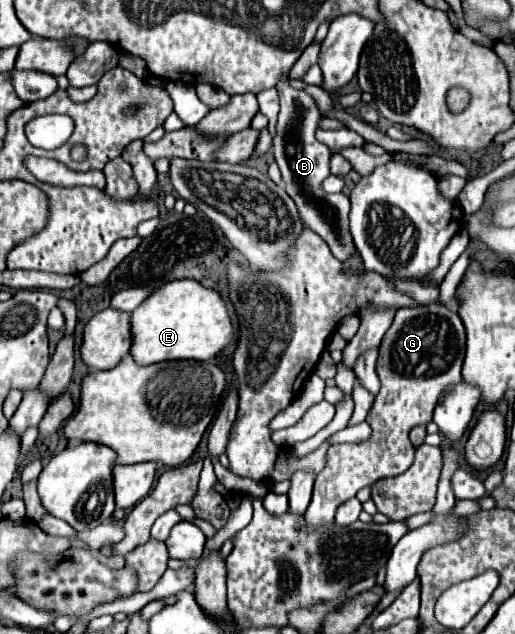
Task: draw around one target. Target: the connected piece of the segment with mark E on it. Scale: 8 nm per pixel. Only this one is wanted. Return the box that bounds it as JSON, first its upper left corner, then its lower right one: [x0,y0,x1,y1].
[129,280,235,366]

